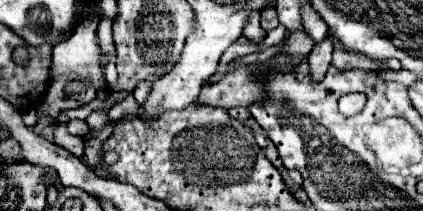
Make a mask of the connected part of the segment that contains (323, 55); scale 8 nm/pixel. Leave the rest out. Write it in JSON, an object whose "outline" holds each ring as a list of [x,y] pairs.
{"outline":[[[329,31],[327,39],[317,43],[313,47],[313,53],[309,55],[309,67],[311,67],[313,81],[321,81],[325,77],[327,67],[331,65],[331,53],[333,53],[333,39],[331,39],[331,31]]]}

